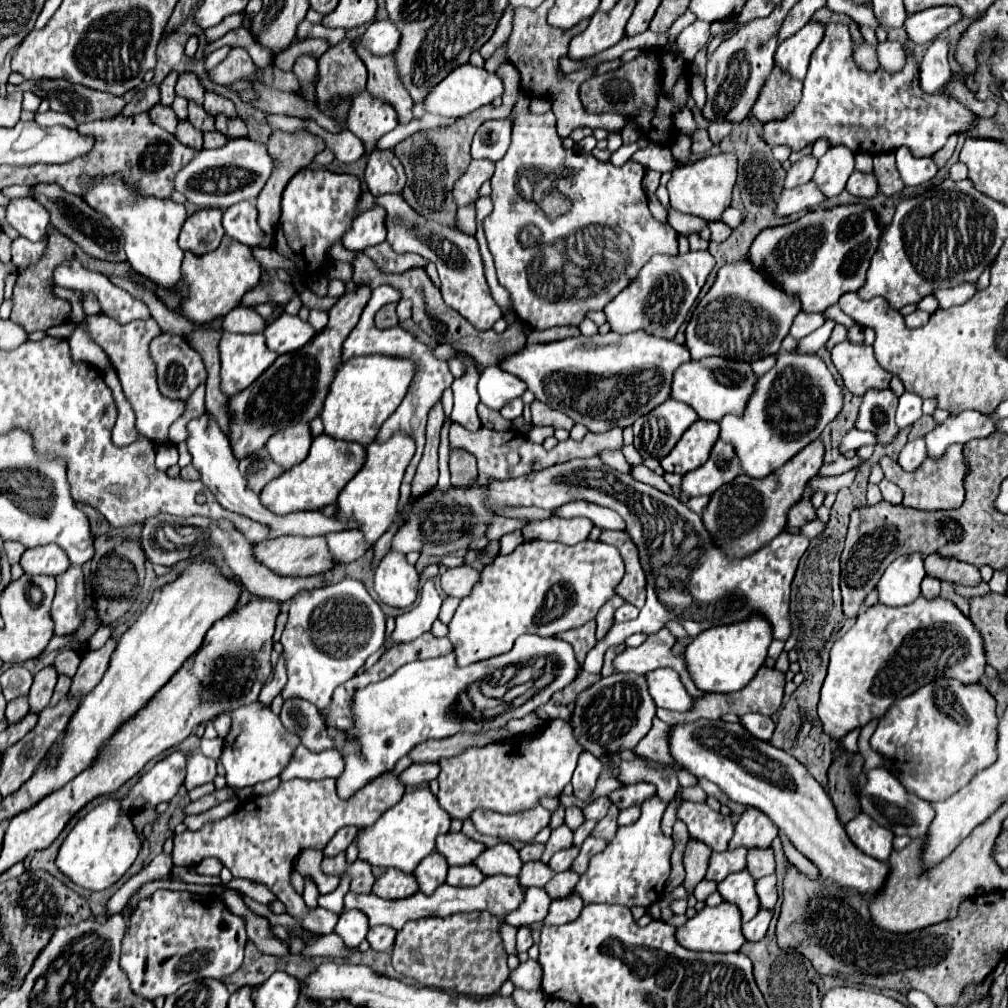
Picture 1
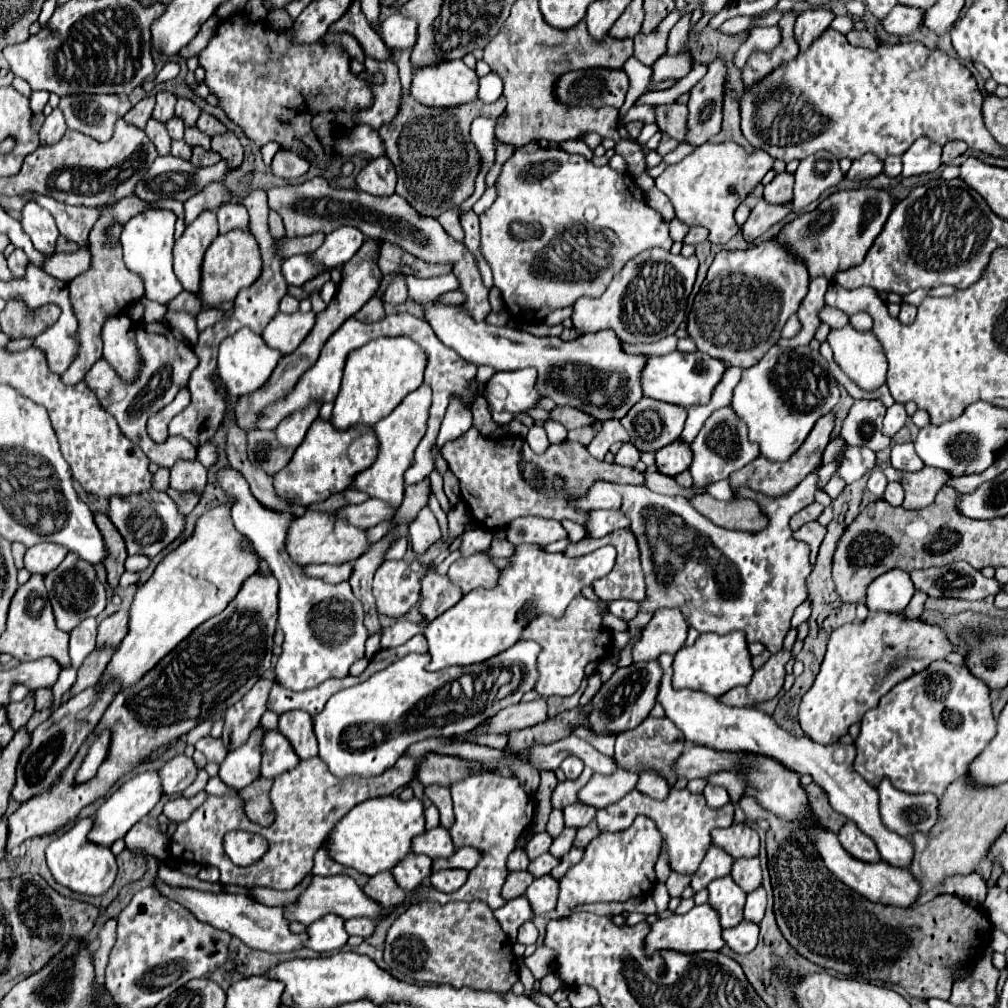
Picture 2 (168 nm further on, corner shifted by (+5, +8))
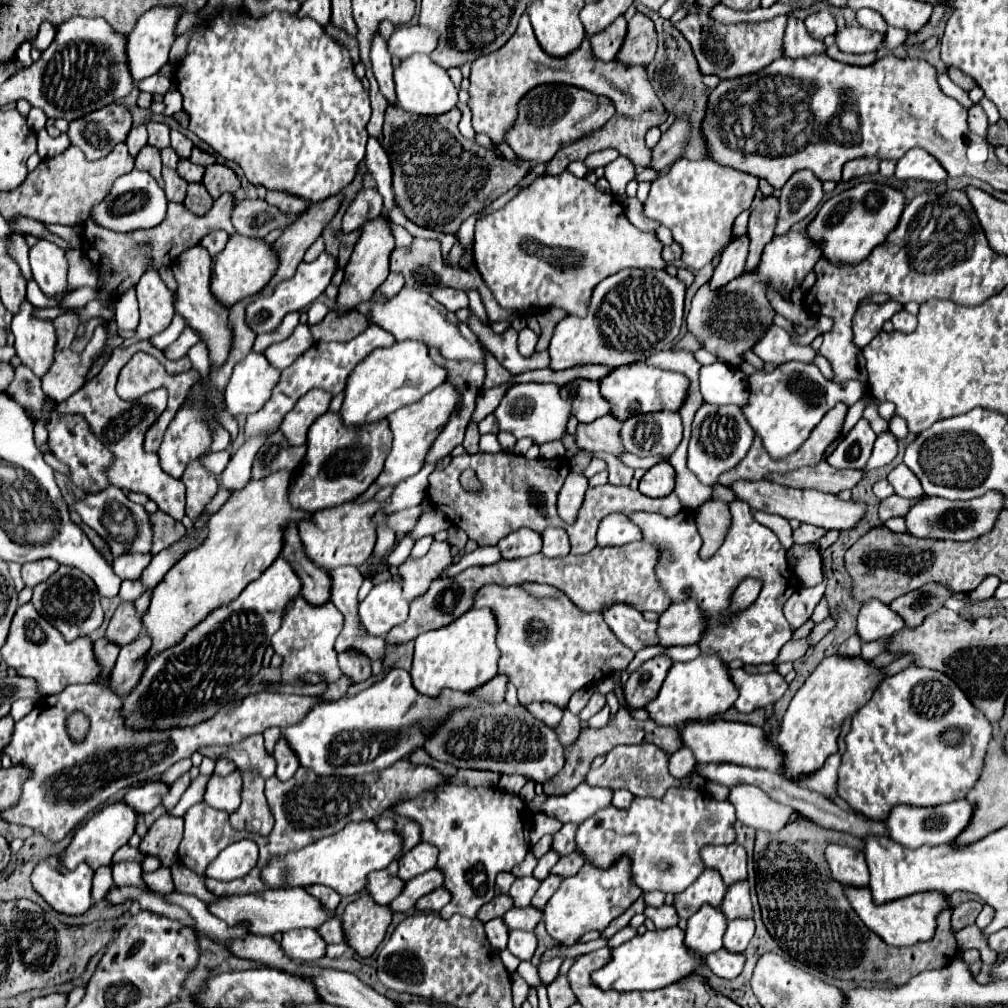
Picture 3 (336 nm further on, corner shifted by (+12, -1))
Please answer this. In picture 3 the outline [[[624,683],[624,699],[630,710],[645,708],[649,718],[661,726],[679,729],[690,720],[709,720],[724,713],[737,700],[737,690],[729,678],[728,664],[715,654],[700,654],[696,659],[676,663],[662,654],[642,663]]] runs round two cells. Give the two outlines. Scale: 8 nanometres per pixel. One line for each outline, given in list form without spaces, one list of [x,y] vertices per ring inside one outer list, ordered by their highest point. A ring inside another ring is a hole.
[[[700,654],[696,659],[671,665],[655,700],[647,705],[649,718],[661,726],[679,729],[690,720],[709,720],[724,713],[737,700],[737,690],[729,678],[728,664],[715,654]]]
[[[662,654],[642,663],[624,683],[624,699],[630,710],[646,708],[658,696],[673,661]]]

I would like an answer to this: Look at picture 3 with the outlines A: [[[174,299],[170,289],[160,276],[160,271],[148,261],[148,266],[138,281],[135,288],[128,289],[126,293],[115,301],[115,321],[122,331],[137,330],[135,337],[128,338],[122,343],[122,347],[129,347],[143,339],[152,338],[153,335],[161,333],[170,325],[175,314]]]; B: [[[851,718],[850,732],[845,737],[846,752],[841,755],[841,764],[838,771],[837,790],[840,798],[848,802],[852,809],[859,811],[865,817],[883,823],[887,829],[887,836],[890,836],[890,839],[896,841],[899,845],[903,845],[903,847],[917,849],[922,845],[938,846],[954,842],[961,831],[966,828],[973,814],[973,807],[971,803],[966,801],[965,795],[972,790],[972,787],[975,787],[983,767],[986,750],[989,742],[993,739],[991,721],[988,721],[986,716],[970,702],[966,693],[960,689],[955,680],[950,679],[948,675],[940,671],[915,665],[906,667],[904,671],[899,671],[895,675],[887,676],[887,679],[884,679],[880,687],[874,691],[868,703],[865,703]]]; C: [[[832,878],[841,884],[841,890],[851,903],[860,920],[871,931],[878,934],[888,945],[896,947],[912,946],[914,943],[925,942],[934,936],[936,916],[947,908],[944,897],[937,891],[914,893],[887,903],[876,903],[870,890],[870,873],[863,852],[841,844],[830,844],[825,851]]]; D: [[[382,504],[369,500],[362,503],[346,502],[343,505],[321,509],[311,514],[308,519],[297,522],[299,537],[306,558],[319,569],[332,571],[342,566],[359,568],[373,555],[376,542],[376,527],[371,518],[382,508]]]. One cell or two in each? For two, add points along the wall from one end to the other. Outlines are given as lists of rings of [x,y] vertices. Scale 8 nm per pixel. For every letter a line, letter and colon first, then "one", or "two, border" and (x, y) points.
A: two, border (135, 288), (134, 291), (138, 303), (137, 329)
B: two, border (964, 798), (957, 798), (934, 806), (896, 804), (881, 821)
C: two, border (841, 884), (855, 886), (868, 886)
D: one

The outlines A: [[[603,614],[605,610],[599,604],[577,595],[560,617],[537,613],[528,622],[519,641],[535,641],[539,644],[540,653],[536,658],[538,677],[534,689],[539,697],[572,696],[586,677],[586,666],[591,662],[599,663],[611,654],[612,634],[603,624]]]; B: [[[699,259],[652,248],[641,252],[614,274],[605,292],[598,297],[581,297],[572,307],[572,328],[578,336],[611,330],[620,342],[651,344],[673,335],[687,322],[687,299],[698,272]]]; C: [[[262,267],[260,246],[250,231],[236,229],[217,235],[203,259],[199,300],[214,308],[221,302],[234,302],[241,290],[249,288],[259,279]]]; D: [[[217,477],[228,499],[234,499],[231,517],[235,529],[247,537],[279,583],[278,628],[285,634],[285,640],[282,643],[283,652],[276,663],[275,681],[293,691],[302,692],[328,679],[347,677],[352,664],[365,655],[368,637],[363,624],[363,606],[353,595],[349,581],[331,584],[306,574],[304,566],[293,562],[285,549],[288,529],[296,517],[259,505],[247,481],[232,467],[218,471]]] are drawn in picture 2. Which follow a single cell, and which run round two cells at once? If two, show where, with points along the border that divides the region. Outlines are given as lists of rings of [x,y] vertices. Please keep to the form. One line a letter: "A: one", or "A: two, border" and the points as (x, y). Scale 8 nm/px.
A: one
B: one
C: one
D: one

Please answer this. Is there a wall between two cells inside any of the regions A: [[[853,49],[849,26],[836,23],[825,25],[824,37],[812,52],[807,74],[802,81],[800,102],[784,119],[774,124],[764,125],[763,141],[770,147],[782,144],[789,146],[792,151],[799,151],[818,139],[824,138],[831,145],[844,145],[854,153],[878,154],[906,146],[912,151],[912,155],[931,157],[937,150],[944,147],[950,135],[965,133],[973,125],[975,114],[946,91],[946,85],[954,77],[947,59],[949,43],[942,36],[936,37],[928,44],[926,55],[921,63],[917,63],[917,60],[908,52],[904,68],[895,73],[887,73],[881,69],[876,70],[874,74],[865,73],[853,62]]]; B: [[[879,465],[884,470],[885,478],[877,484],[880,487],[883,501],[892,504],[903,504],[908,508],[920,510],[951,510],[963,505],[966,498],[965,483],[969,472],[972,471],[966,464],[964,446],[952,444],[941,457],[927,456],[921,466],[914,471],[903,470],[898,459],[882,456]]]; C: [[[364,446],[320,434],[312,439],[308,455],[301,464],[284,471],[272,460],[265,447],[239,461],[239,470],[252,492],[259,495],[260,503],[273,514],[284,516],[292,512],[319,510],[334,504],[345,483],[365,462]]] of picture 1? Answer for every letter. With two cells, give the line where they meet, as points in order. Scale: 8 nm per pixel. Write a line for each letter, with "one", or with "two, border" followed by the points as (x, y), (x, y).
A: two, border (919, 63), (919, 84), (926, 93), (931, 94), (942, 86), (945, 87)
B: two, border (885, 476), (901, 490), (902, 502)
C: two, border (284, 472), (274, 477), (259, 492), (259, 495)

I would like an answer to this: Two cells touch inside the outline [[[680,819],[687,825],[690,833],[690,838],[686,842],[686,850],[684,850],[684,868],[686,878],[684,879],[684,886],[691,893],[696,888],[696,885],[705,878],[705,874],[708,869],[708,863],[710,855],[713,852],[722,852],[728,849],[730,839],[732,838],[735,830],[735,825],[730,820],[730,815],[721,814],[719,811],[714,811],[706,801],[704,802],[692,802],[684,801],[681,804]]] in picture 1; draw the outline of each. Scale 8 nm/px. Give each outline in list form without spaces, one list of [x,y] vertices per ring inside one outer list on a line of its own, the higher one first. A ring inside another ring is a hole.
[[[684,801],[680,807],[679,817],[687,825],[690,837],[705,843],[713,852],[728,849],[735,830],[730,815],[712,810],[706,801]]]
[[[692,837],[686,842],[685,848],[683,864],[686,869],[686,878],[683,884],[692,893],[696,885],[705,878],[710,855],[713,854],[713,851],[705,843]]]

